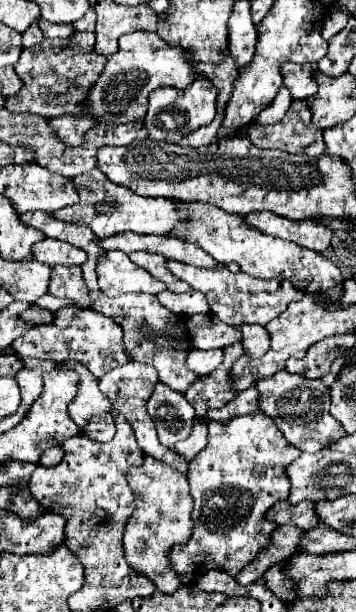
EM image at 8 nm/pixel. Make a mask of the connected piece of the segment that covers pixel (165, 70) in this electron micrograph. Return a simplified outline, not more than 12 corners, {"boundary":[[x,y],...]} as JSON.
{"boundary":[[153,32],[121,36],[81,114],[49,118],[65,146],[93,122],[145,118],[153,90],[195,80]]}

